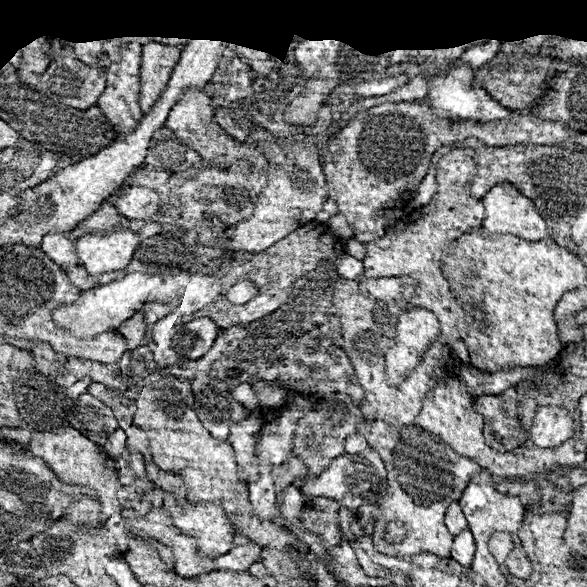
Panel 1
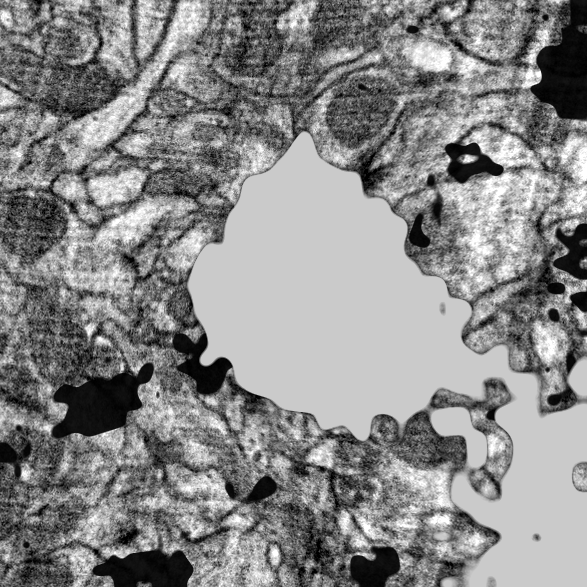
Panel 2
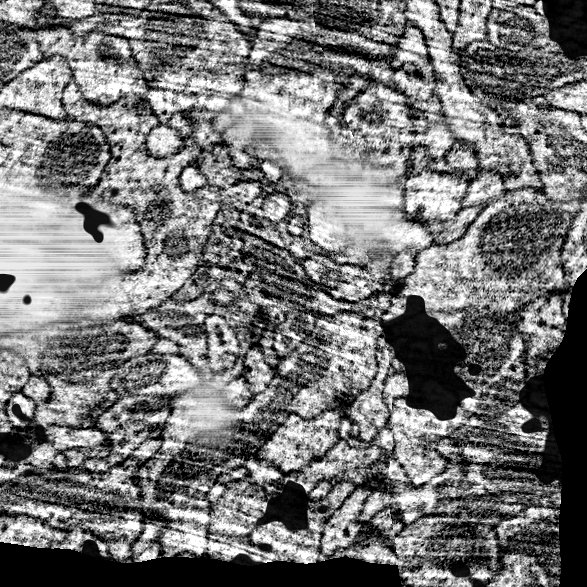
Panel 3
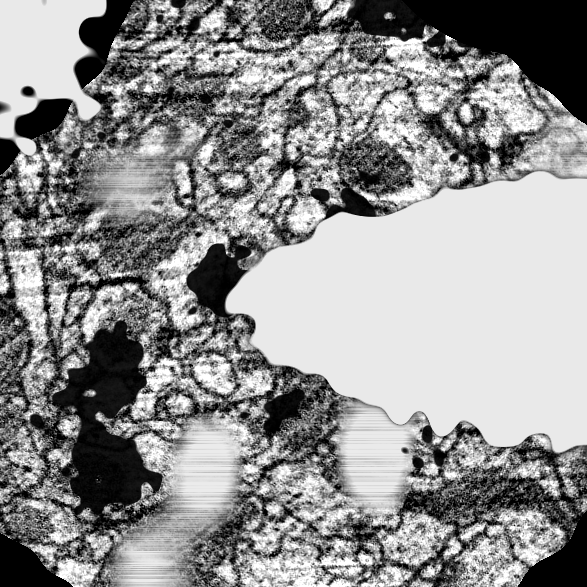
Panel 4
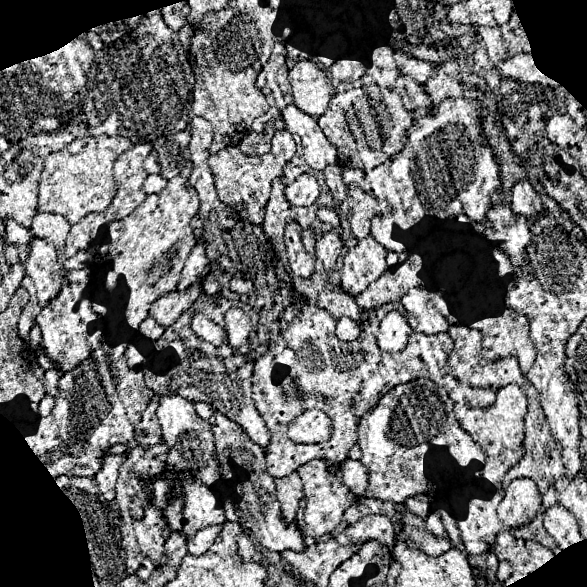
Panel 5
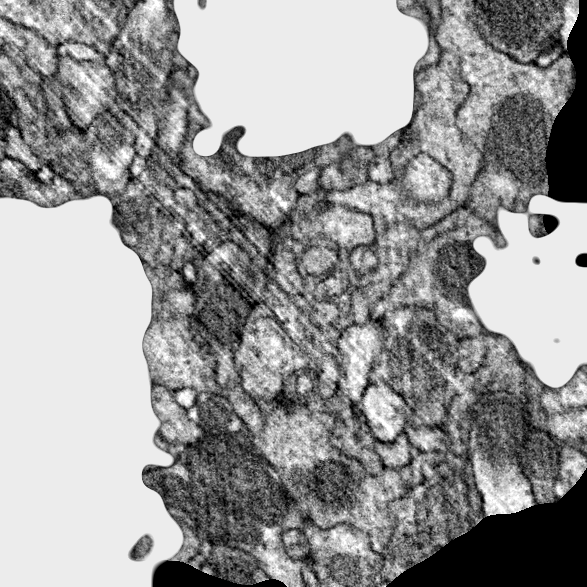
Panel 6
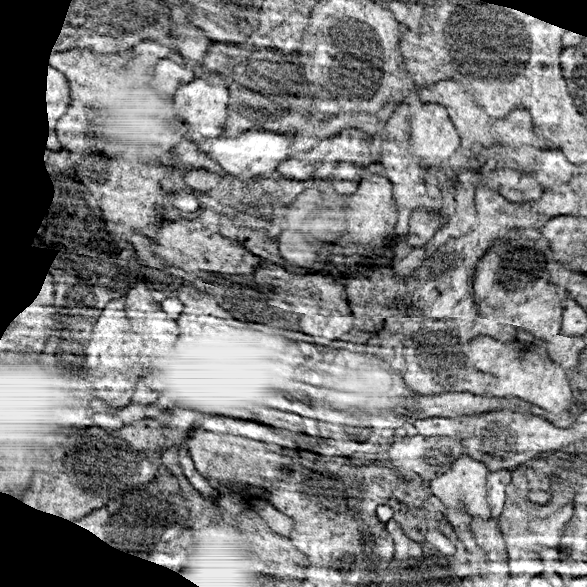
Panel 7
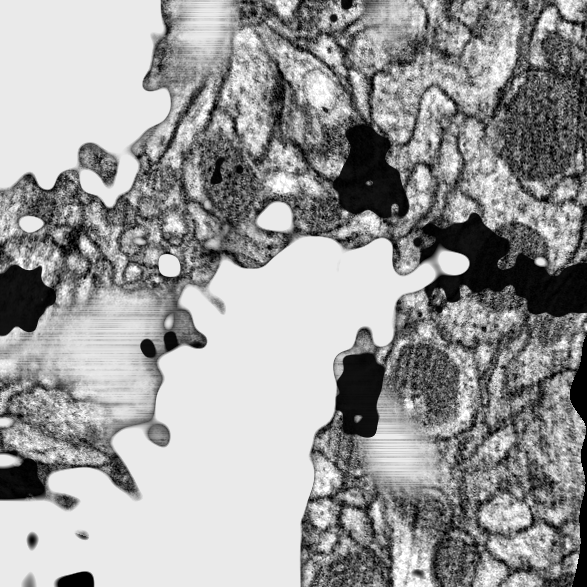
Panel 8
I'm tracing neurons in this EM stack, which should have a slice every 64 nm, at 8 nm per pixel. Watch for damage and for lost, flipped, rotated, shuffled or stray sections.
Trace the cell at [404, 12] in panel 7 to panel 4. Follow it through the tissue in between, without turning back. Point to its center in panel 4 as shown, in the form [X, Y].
[156, 141]

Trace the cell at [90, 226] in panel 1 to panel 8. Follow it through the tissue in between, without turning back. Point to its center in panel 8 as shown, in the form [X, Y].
[354, 521]

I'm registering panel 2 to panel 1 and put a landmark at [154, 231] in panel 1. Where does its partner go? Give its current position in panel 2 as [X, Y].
[161, 167]

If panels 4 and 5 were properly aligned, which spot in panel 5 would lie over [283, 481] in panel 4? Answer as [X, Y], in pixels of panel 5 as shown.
[182, 201]

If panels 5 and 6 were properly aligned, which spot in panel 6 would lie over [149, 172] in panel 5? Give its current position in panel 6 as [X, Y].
[188, 409]

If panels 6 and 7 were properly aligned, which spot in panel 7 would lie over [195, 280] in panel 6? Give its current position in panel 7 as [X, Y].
[300, 340]

